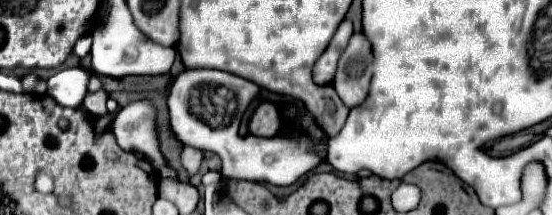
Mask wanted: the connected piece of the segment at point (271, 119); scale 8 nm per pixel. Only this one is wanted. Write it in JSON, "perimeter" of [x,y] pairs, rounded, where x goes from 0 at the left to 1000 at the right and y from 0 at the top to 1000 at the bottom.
{"perimeter":[[[471,488],[453,553],[453,619],[467,637],[496,637],[507,581],[504,507],[496,488]]]}

